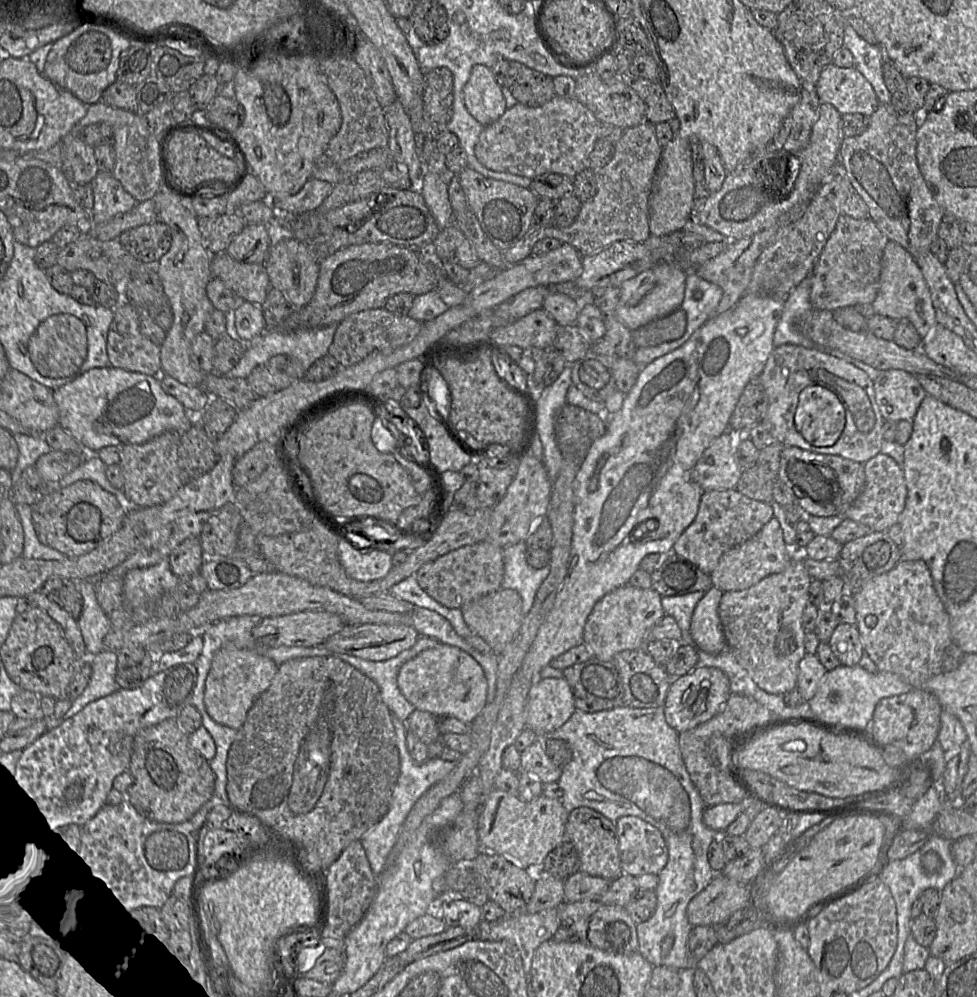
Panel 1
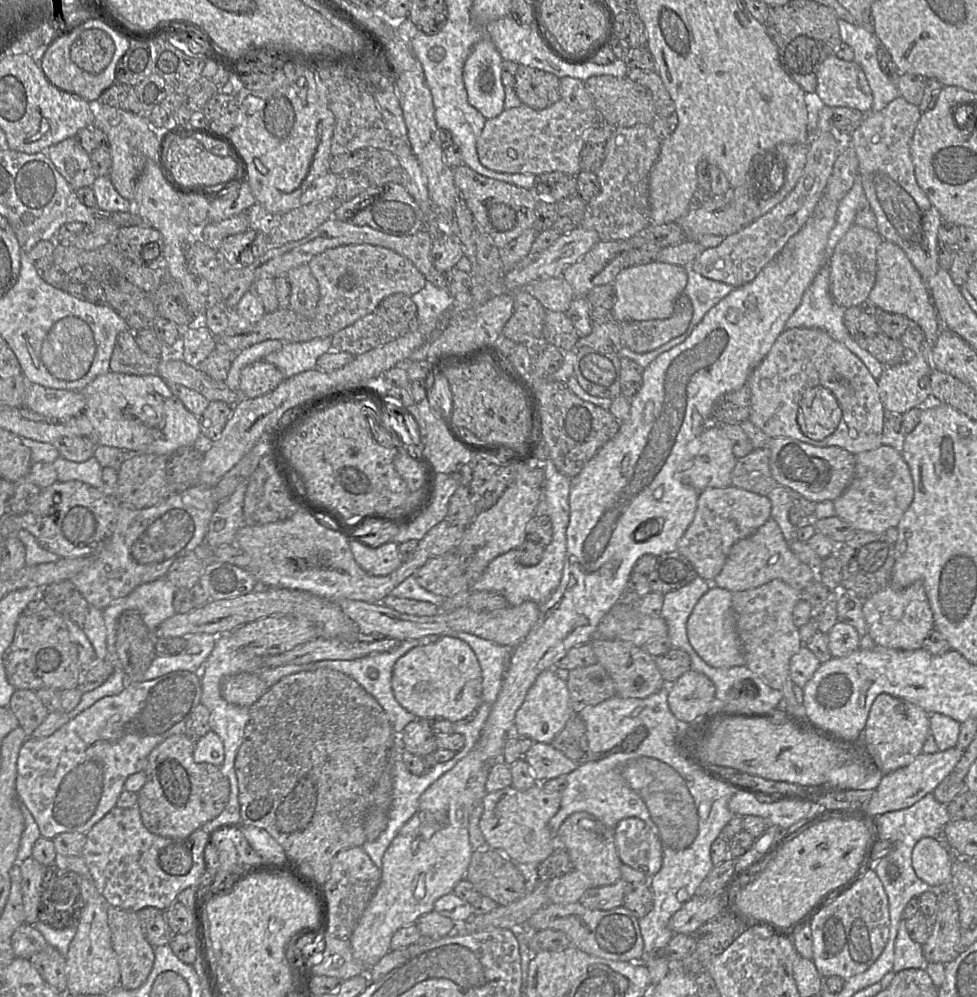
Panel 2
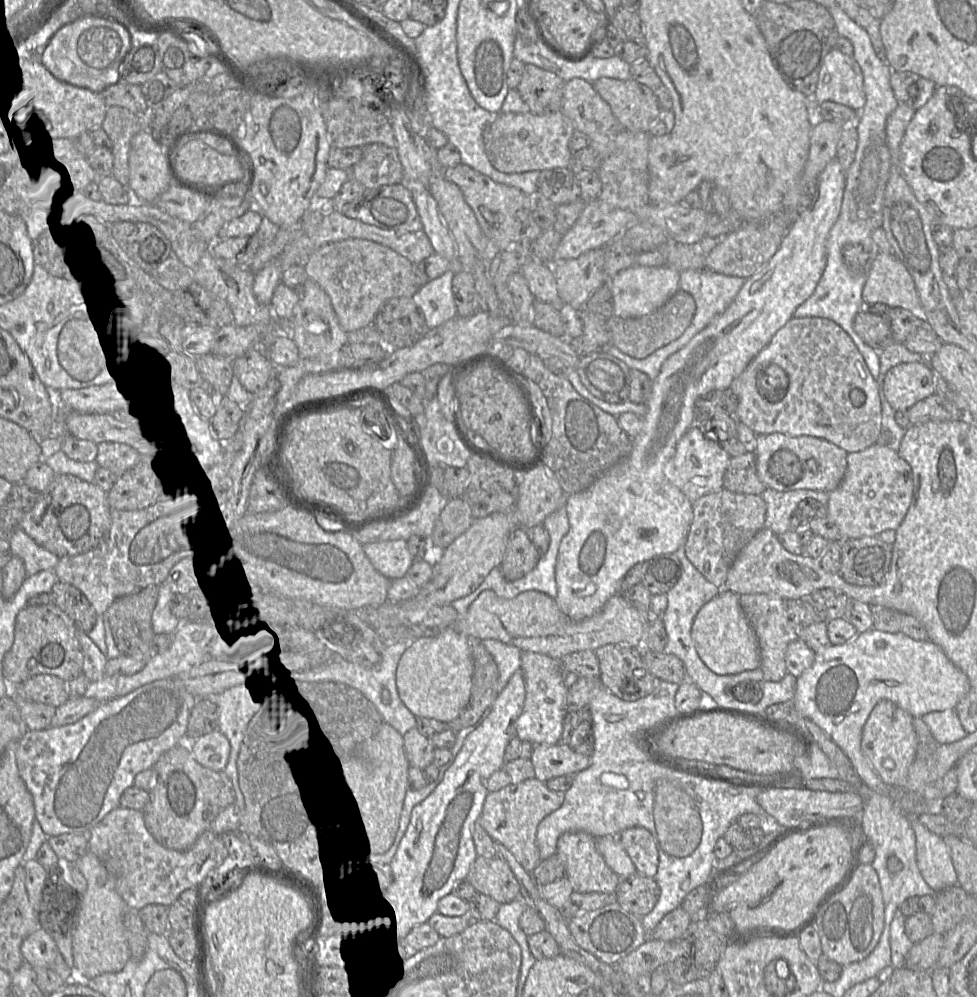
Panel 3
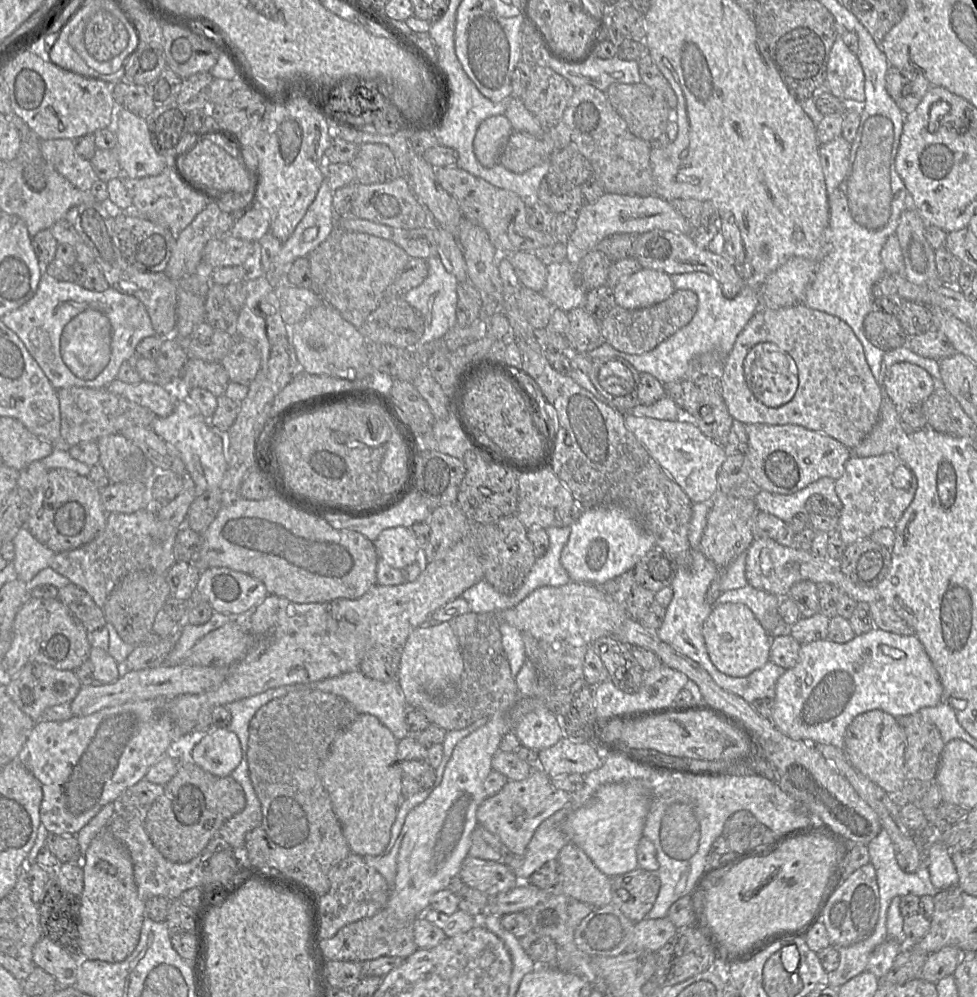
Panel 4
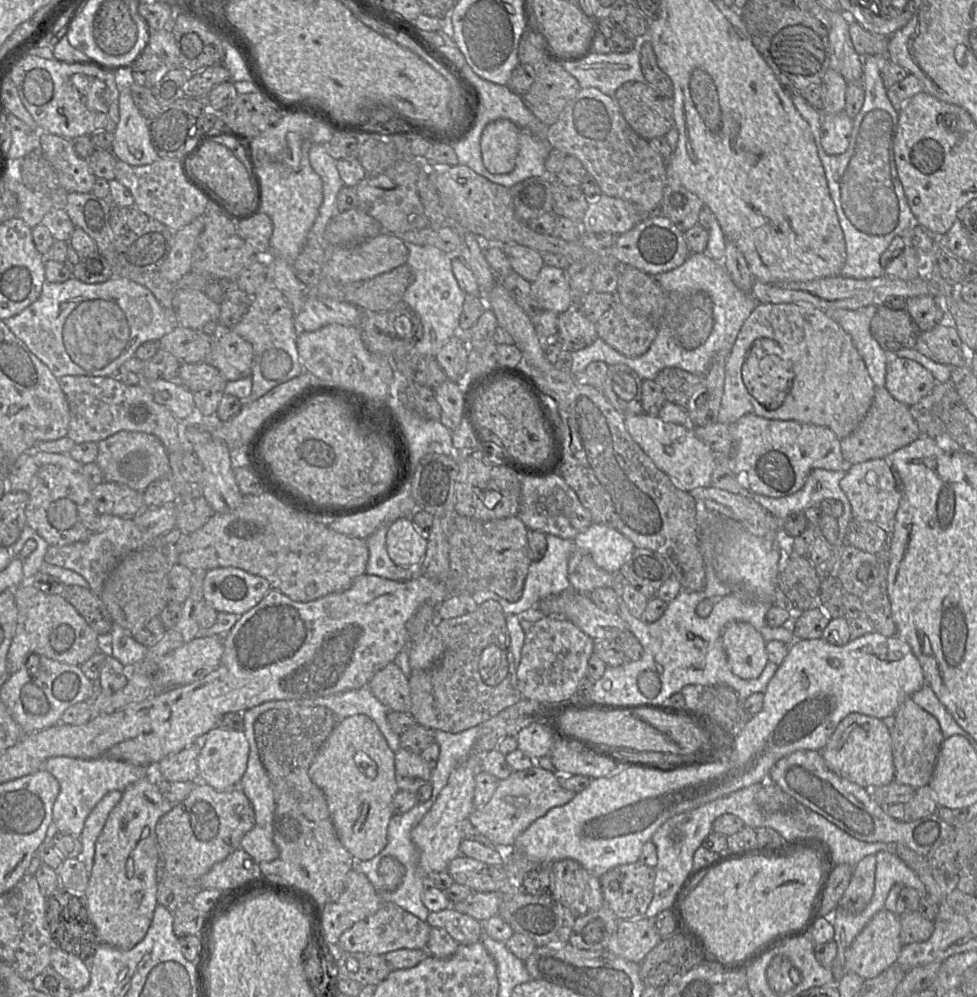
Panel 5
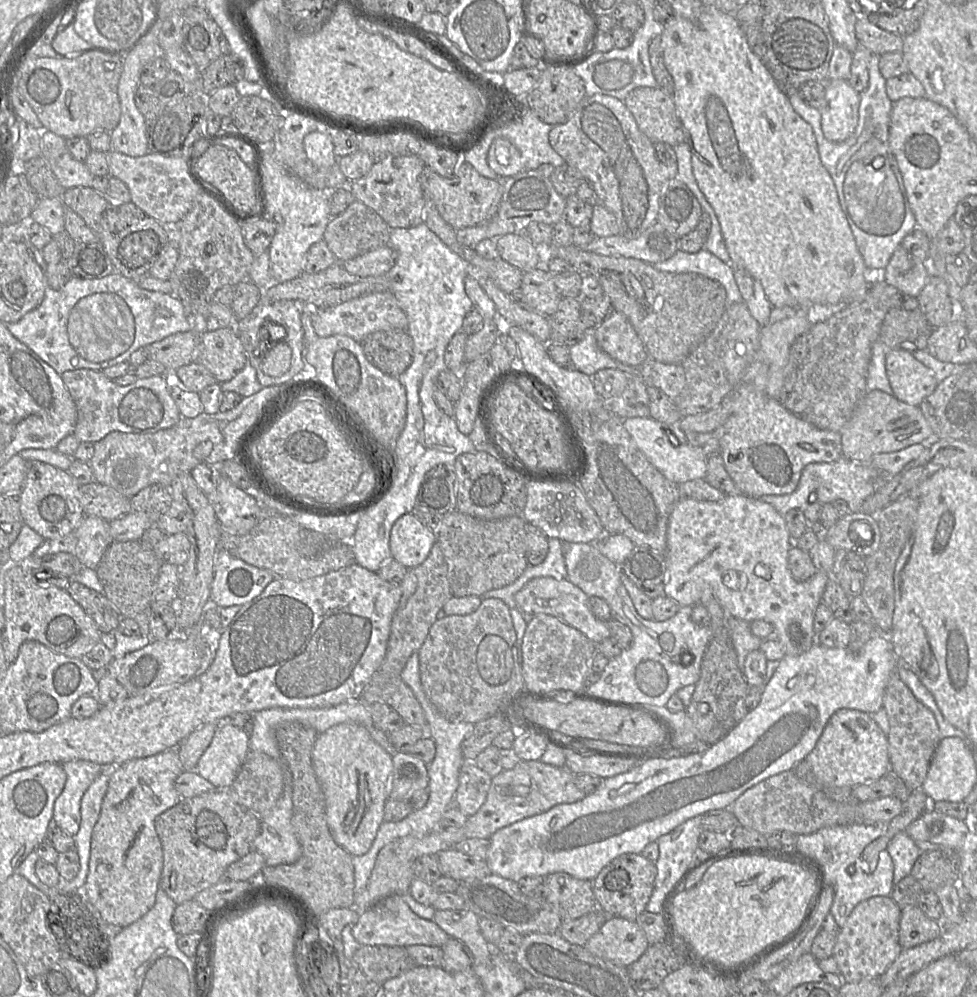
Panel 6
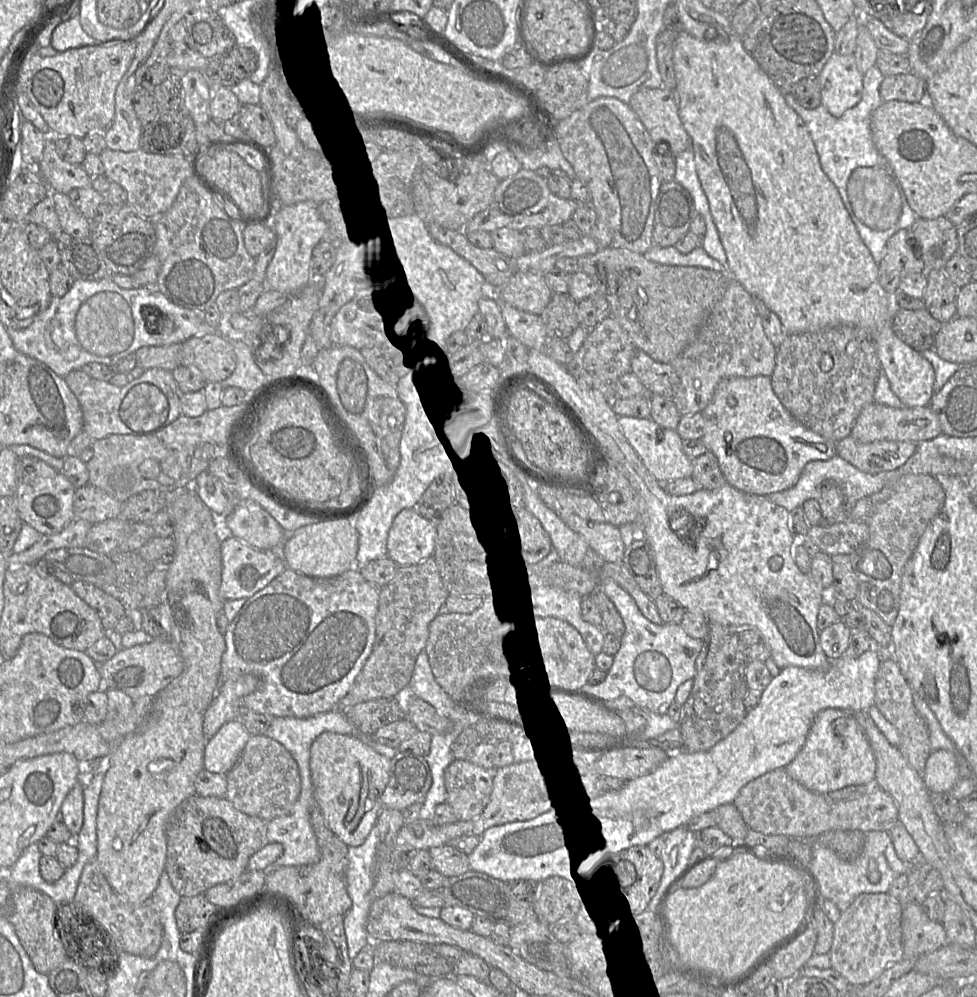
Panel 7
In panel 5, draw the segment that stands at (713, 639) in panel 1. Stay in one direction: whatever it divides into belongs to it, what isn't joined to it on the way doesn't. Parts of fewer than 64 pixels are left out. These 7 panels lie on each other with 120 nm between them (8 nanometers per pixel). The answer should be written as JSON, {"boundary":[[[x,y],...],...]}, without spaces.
{"boundary":[[[731,622],[722,633],[722,645],[731,672],[741,679],[756,679],[768,663],[766,642],[747,622]]]}

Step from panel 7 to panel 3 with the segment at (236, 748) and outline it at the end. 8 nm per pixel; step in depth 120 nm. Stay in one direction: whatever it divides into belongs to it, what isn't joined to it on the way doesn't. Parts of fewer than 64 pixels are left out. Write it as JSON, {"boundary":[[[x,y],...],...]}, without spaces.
{"boundary":[[[216,730],[199,737],[192,754],[201,765],[214,771],[224,771],[230,751],[229,740],[222,732]]]}

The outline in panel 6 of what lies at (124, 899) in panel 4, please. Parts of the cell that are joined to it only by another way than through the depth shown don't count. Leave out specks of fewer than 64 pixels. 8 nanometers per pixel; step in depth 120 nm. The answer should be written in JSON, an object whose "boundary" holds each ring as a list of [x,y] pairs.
{"boundary":[[[171,747],[152,756],[135,758],[107,770],[108,788],[92,832],[89,872],[82,893],[103,920],[124,928],[143,917],[155,904],[163,868],[163,850],[155,830],[155,818],[182,799],[175,788],[175,781],[184,770],[178,747]]]}

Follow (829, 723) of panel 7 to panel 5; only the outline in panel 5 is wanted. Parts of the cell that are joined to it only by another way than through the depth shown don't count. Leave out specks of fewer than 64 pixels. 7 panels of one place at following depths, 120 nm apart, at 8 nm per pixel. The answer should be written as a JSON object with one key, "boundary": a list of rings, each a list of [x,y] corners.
{"boundary":[[[861,713],[848,714],[838,724],[821,754],[830,770],[868,790],[887,785],[894,780],[890,730],[879,718]]]}

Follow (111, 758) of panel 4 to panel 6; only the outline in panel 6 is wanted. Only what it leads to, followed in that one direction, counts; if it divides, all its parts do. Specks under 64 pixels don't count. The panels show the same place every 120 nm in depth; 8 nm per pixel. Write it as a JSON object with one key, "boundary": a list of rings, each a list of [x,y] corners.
{"boundary":[[[83,760],[65,762],[62,767],[67,778],[63,791],[55,800],[53,820],[58,827],[74,836],[80,828],[82,796],[106,767]]]}

